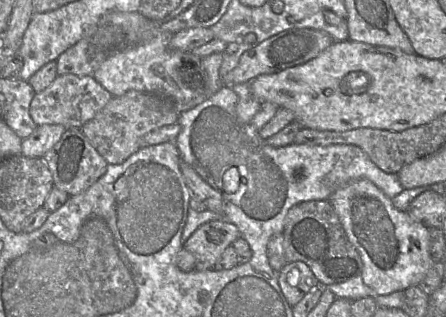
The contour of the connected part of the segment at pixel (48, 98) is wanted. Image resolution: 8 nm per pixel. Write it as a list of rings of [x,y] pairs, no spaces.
[[[58,75],[46,89],[35,93],[30,103],[29,113],[37,126],[59,124],[65,126],[66,129],[80,129],[86,122],[93,119],[112,97],[112,94],[91,75]]]

